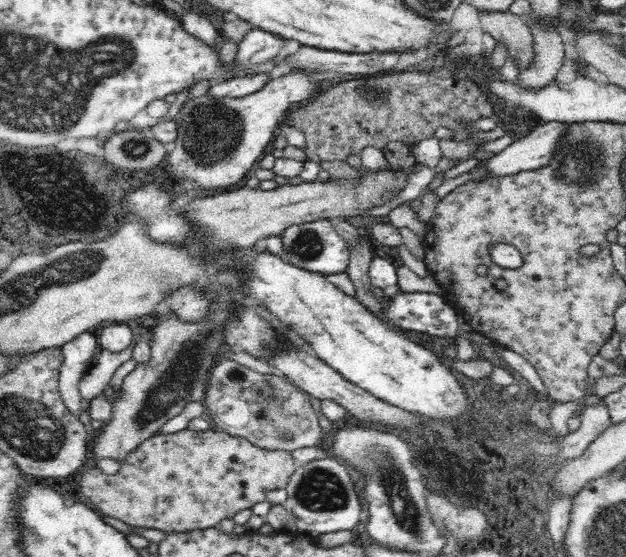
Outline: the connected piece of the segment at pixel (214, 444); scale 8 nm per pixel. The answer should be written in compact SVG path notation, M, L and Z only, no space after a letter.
M189 428L183 429L176 433L162 434L157 433L151 438L148 438L146 442L143 442L135 452L127 455L122 461L120 461L120 469L116 474L104 474L98 467L89 467L87 471L84 471L80 476L80 481L77 482L78 496L84 500L87 504L92 506L99 513L122 520L125 524L129 524L131 527L143 527L143 528L157 528L157 530L163 530L163 532L187 532L192 530L205 530L209 527L218 526L221 520L225 518L233 518L240 510L245 508L251 508L255 506L257 502L263 502L266 500L269 491L284 490L287 486L288 478L294 472L297 463L291 456L291 453L285 451L269 451L263 448L258 448L249 443L249 440L243 437L231 436L221 430L207 429L205 431L194 431Z

